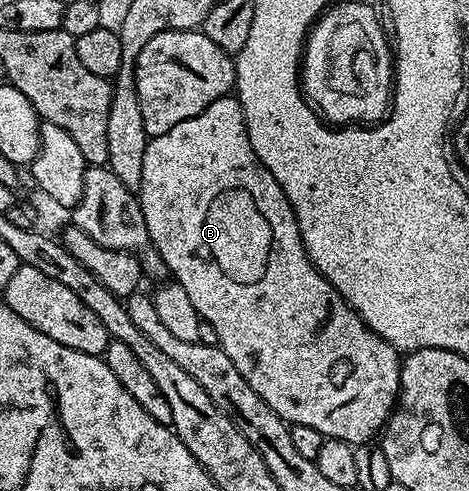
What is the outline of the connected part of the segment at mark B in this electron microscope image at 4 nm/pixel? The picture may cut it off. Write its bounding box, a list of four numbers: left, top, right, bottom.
[138,94,401,445]

